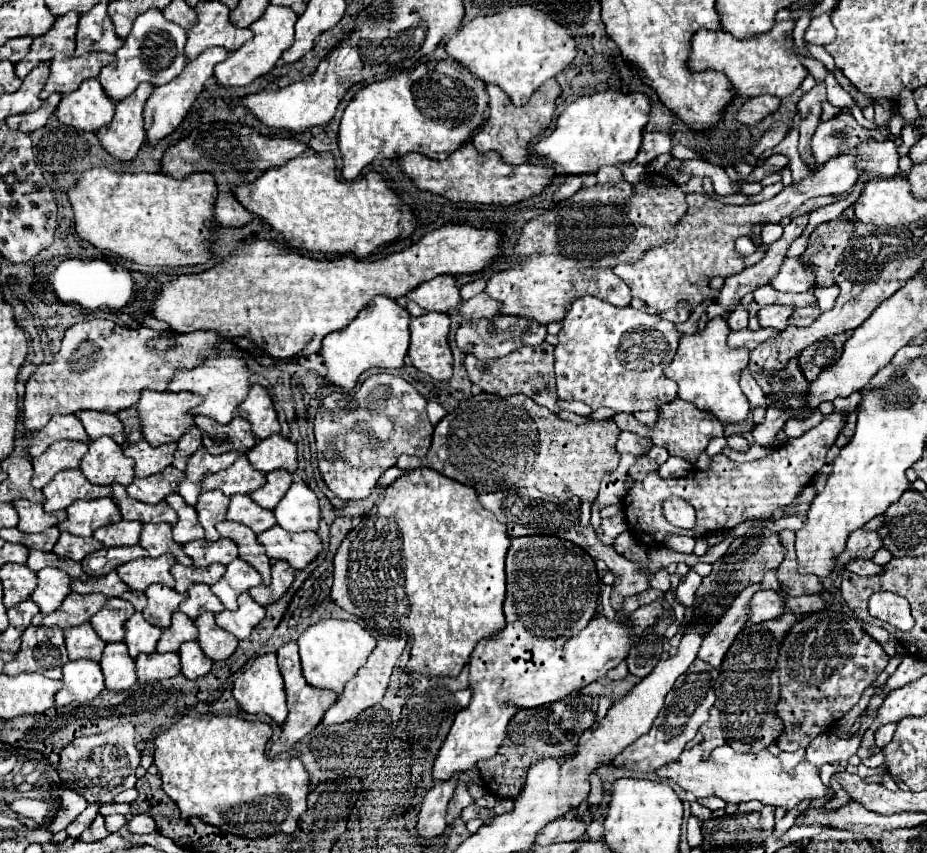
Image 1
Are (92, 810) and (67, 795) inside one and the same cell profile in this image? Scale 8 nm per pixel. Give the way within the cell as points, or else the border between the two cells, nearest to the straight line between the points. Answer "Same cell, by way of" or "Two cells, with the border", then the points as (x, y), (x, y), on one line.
Two cells, with the border (65, 830), (68, 827), (68, 824), (71, 824), (80, 814), (82, 814), (82, 812), (86, 810), (89, 804)

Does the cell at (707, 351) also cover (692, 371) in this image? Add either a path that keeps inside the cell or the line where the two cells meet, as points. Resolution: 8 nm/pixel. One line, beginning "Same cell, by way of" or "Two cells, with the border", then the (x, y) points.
Same cell, by way of (709, 365)

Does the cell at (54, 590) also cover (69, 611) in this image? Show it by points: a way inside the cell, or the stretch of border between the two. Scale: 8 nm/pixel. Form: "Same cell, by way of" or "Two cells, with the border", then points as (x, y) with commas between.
Two cells, with the border (40, 613), (51, 614), (54, 610), (57, 610), (71, 591)

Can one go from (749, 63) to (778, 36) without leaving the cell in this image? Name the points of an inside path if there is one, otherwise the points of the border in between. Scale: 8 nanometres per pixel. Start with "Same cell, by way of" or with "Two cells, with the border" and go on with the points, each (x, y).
Same cell, by way of (769, 63)

